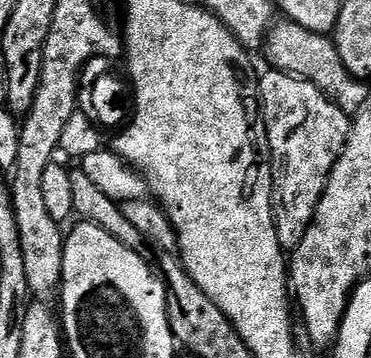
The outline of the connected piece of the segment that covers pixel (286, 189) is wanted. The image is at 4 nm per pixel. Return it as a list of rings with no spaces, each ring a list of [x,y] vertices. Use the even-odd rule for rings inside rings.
[[[276,70],[266,71],[266,76],[262,75],[259,80],[259,99],[261,102],[261,119],[267,130],[267,142],[269,143],[269,162],[273,165],[273,217],[275,218],[275,230],[279,234],[279,242],[282,249],[292,250],[299,246],[299,242],[303,242],[303,234],[307,234],[307,230],[311,226],[311,222],[315,218],[315,210],[319,206],[319,202],[323,198],[323,190],[329,181],[331,170],[335,166],[335,162],[339,158],[339,154],[343,150],[343,146],[349,137],[349,126],[351,123],[350,113],[339,110],[339,106],[335,106],[329,101],[322,92],[320,92],[314,84],[301,80],[298,76],[288,76],[285,72]]]

